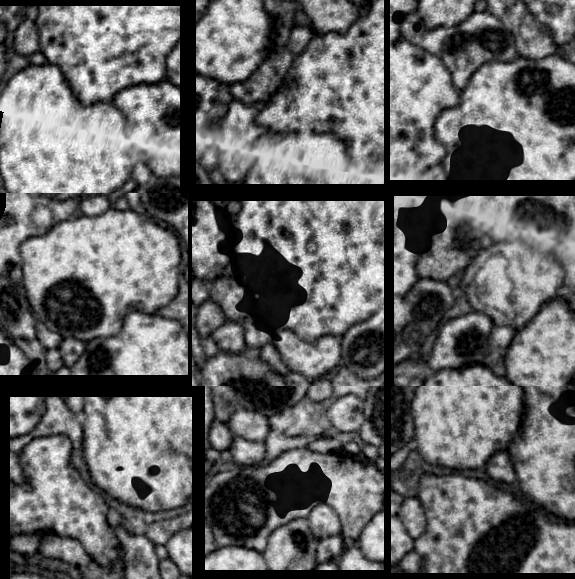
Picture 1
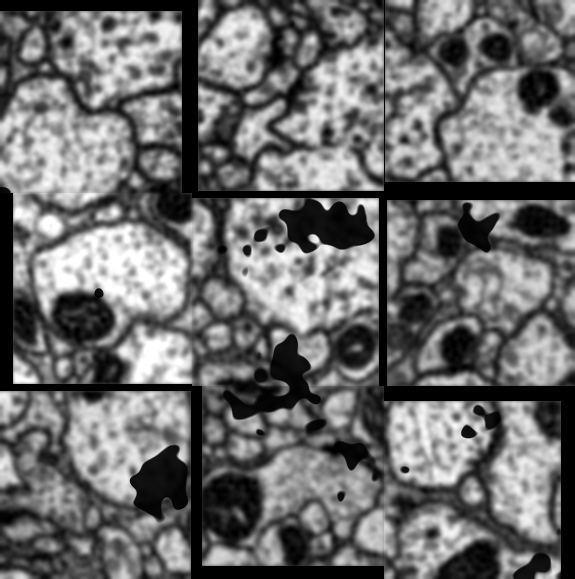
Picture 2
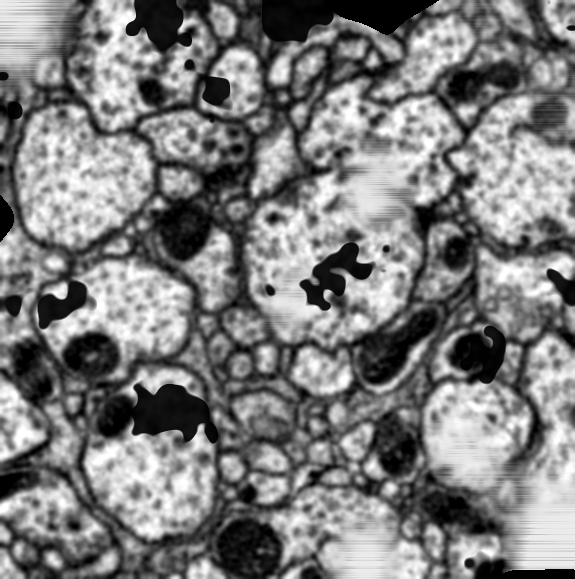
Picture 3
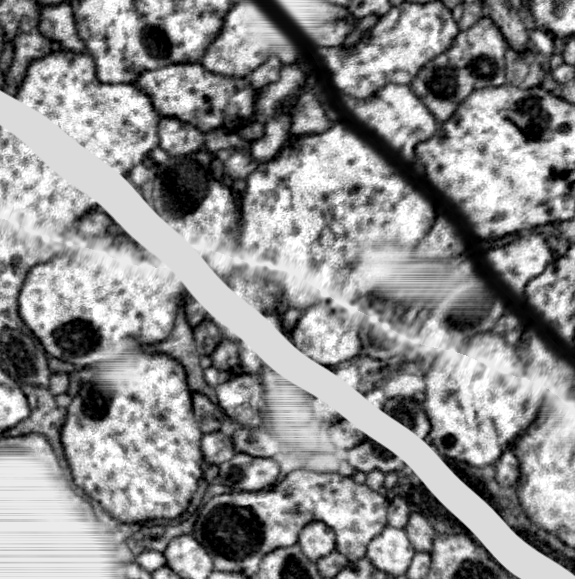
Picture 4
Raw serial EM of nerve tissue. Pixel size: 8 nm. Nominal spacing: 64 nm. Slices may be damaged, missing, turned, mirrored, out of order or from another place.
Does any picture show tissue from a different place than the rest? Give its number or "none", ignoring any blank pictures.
none

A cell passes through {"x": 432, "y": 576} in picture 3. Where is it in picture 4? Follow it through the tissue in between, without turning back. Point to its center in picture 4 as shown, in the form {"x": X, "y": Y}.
{"x": 419, "y": 569}

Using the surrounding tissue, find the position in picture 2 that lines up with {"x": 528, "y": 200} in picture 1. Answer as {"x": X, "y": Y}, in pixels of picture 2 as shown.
{"x": 528, "y": 206}

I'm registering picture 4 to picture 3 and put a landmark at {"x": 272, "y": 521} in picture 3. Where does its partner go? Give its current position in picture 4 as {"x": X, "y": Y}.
{"x": 255, "y": 502}

